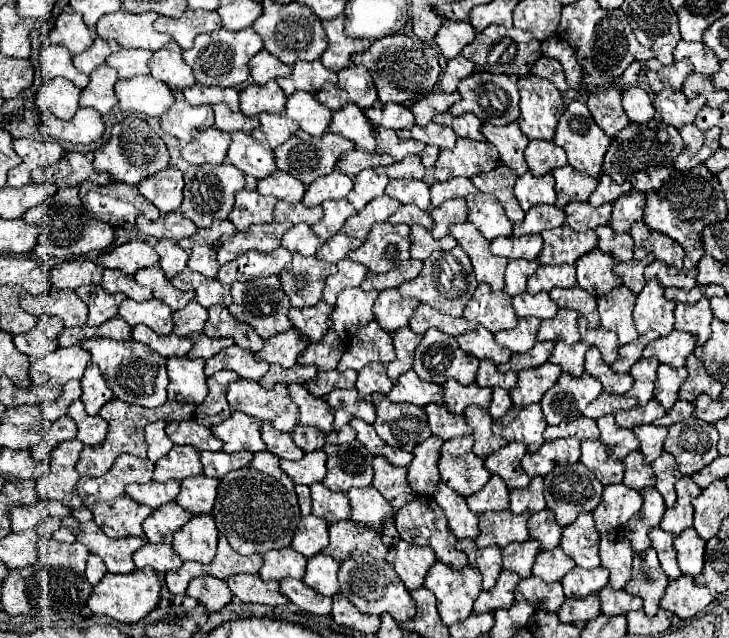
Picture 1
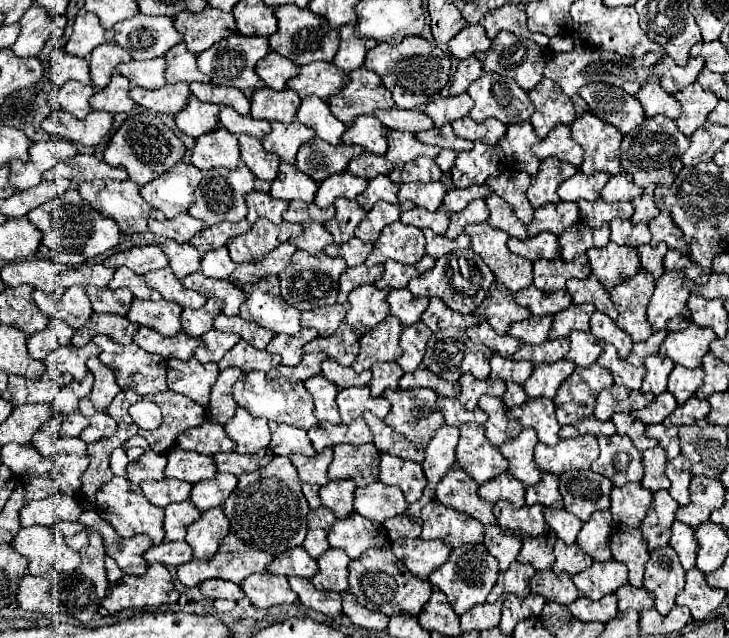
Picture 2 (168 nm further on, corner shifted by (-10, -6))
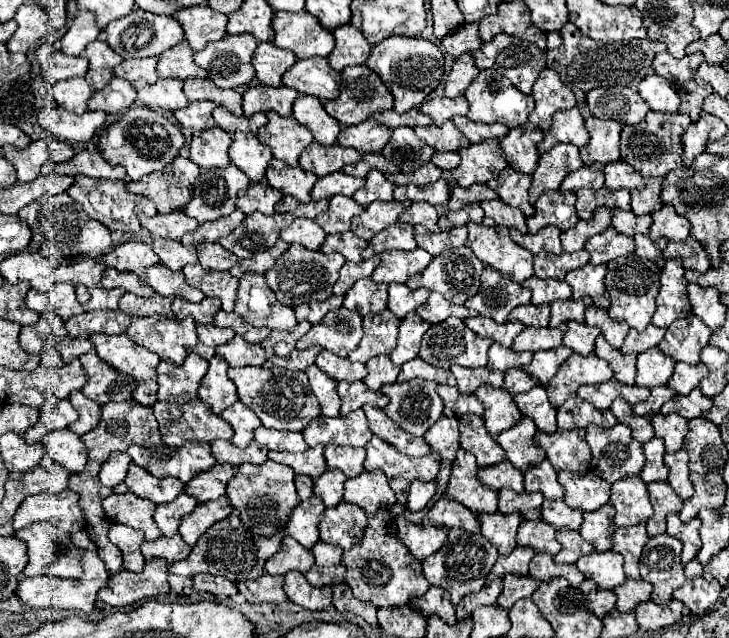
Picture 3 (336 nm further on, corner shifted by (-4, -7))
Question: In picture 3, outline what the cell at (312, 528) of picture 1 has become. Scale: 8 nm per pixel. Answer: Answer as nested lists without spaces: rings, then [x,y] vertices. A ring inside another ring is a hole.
[[[309,497],[301,501],[289,515],[285,531],[297,539],[305,549],[311,549],[319,541],[319,515],[325,511],[325,505],[319,497]]]

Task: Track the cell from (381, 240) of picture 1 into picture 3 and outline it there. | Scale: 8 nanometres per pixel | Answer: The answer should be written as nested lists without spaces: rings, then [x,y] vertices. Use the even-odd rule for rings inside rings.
[[[395,223],[395,225],[389,225],[385,231],[377,233],[369,241],[369,245],[363,253],[375,255],[375,253],[383,253],[387,249],[409,251],[409,249],[415,249],[415,247],[417,247],[417,243],[415,243],[415,237],[413,237],[413,227],[405,225],[405,223]]]

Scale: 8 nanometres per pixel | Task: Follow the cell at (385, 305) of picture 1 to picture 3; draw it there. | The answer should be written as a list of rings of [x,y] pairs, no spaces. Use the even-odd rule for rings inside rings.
[[[391,283],[389,285],[389,301],[387,309],[393,311],[399,319],[403,319],[407,313],[415,311],[419,305],[425,303],[429,291],[427,289],[409,289],[405,283]]]

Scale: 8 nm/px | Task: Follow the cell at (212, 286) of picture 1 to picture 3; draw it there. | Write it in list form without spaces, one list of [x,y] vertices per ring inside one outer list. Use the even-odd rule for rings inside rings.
[[[199,263],[183,267],[185,281],[205,293],[205,297],[219,297],[223,303],[223,311],[231,313],[235,305],[235,293],[239,287],[239,279],[235,279],[229,271],[207,271]]]

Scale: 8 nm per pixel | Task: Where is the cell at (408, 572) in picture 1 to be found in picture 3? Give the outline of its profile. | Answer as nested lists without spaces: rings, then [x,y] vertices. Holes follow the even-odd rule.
[[[397,515],[397,531],[401,543],[407,545],[407,549],[423,561],[427,555],[433,555],[433,551],[439,551],[447,539],[445,527],[423,527],[421,523],[413,523],[405,519],[403,515]]]

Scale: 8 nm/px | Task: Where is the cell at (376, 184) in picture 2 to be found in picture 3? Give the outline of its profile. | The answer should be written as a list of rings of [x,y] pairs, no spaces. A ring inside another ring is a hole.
[[[373,169],[369,171],[367,179],[365,179],[365,187],[359,189],[353,199],[357,203],[361,203],[361,207],[367,207],[371,201],[391,201],[393,199],[393,189],[395,189],[395,183],[391,183],[381,171]]]

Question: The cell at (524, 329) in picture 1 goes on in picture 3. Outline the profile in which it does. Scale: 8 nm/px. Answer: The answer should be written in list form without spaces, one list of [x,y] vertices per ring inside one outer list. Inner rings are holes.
[[[529,303],[529,305],[515,307],[509,313],[509,321],[521,321],[525,325],[545,327],[549,323],[549,313],[551,313],[549,305],[533,305],[533,303]]]

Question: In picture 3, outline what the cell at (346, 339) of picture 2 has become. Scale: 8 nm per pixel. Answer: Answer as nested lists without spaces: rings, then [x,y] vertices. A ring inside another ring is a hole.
[[[345,307],[337,311],[329,311],[325,319],[309,329],[299,341],[297,349],[305,349],[311,345],[319,345],[323,349],[333,351],[335,355],[347,357],[359,343],[363,331],[361,331],[363,317],[357,315],[357,311],[349,311]]]

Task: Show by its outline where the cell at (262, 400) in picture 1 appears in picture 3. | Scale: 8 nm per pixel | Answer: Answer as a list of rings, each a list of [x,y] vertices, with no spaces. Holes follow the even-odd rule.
[[[231,367],[229,379],[237,385],[239,401],[245,403],[261,419],[265,427],[285,429],[285,431],[303,431],[311,419],[321,415],[317,397],[313,395],[307,375],[303,371],[289,369],[265,369],[265,367]]]

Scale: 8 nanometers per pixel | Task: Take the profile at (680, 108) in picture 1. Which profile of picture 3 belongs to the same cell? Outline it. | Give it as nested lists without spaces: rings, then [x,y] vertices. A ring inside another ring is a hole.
[[[685,81],[683,89],[681,89],[681,113],[687,113],[691,117],[691,121],[697,121],[701,115],[701,105],[705,101],[705,97],[713,93],[713,89],[709,85],[697,85],[695,81]]]

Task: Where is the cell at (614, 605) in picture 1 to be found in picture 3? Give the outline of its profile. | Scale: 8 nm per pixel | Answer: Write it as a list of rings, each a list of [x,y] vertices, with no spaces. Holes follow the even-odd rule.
[[[625,579],[625,583],[615,587],[613,591],[617,595],[617,609],[625,613],[625,611],[633,611],[643,601],[649,601],[653,587],[649,581],[643,579]]]

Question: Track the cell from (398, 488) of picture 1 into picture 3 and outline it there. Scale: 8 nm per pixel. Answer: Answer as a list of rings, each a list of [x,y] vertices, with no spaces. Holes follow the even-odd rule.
[[[373,435],[373,439],[367,443],[367,459],[365,459],[365,469],[375,471],[381,469],[393,491],[397,493],[397,501],[401,505],[407,503],[409,495],[409,485],[413,479],[433,479],[439,473],[439,457],[437,455],[423,455],[423,457],[409,457],[399,453],[395,447]]]

